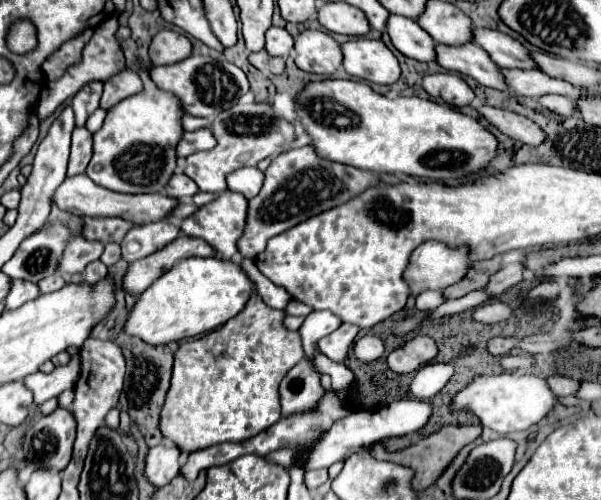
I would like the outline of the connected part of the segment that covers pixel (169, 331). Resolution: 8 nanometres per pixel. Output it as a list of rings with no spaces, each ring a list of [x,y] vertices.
[[[191,257],[189,261],[181,261],[181,265],[169,269],[169,273],[165,273],[137,297],[127,315],[123,331],[131,337],[143,339],[149,345],[165,345],[187,337],[197,337],[235,317],[245,307],[245,301],[249,301],[253,291],[255,287],[239,263],[223,261],[219,257]]]

